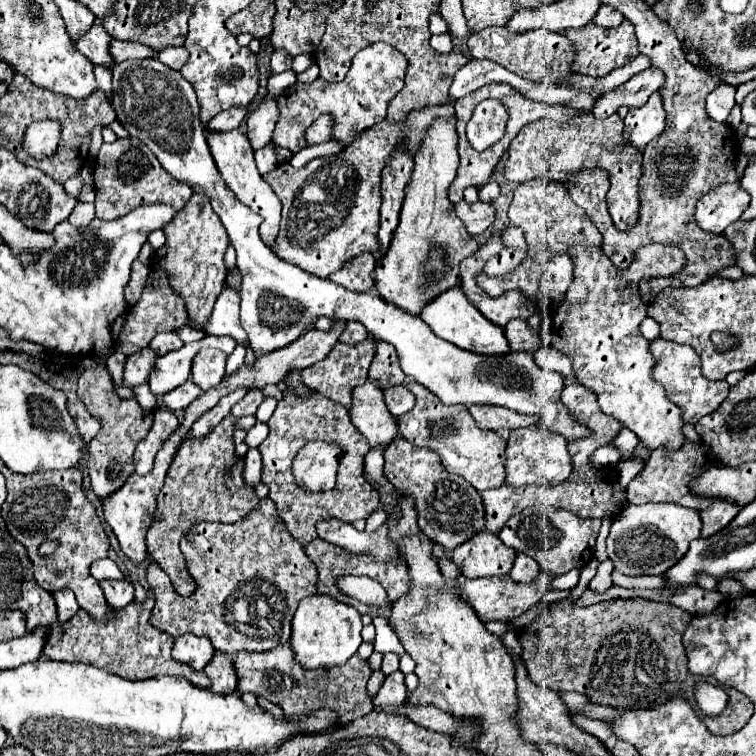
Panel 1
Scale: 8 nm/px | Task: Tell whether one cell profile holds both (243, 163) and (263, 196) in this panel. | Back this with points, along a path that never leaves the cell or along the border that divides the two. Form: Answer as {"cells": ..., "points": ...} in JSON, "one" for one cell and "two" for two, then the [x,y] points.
{"cells":"one","points":[[252,178]]}

